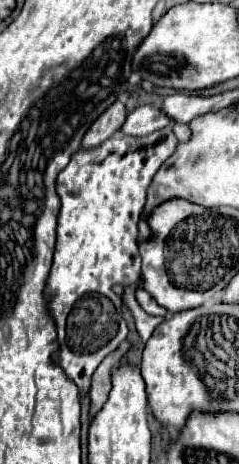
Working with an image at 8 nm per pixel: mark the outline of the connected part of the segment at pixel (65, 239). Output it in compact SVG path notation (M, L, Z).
M171 127L155 131L147 137L129 137L129 135L119 131L119 133L115 133L113 139L107 139L99 149L93 149L93 151L79 149L79 153L75 153L75 157L71 157L71 163L57 177L57 195L61 197L61 211L59 211L59 225L57 225L55 257L53 257L53 267L51 267L51 273L49 273L49 279L47 279L45 293L51 297L51 315L55 317L57 331L59 331L59 353L55 353L55 361L59 361L59 365L63 367L67 377L71 377L77 383L77 387L85 393L89 391L91 375L97 369L97 365L103 361L105 355L115 351L121 345L121 341L125 341L125 337L127 337L127 325L125 325L125 319L121 315L123 303L121 303L121 297L115 295L111 287L115 283L129 285L129 283L135 283L141 277L141 257L139 257L139 251L137 251L137 223L139 223L139 217L141 217L141 211L143 211L143 205L145 205L145 193L147 193L149 183L151 183L151 177L157 173L157 169L163 165L163 161L175 151L175 145L177 145L177 139L175 139Z

